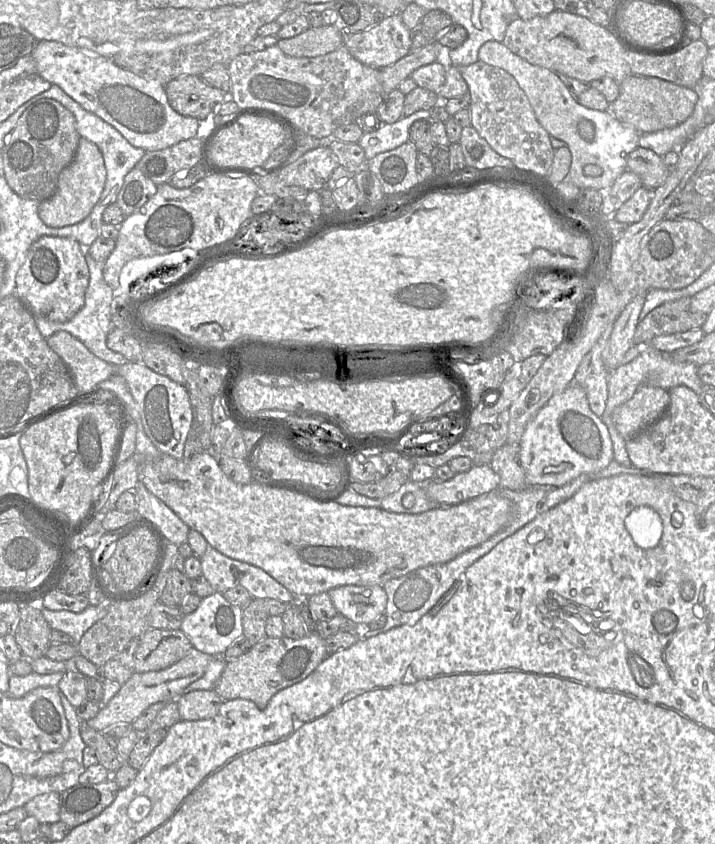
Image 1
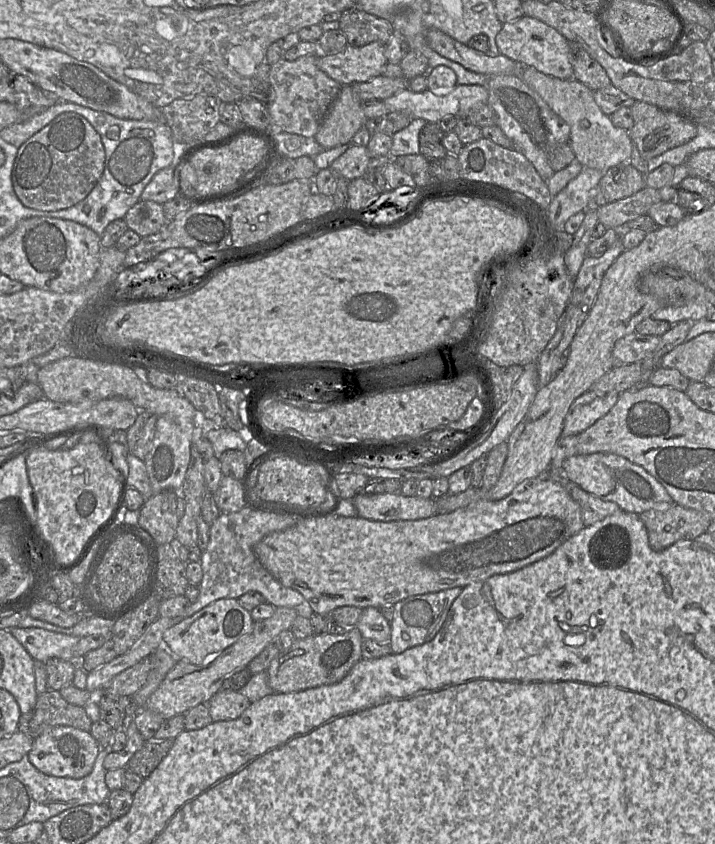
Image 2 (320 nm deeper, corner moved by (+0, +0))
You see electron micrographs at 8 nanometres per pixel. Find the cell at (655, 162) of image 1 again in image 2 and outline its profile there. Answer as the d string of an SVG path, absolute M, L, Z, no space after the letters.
M629 161L608 169L593 193L592 205L604 206L627 198L646 187L645 175Z

